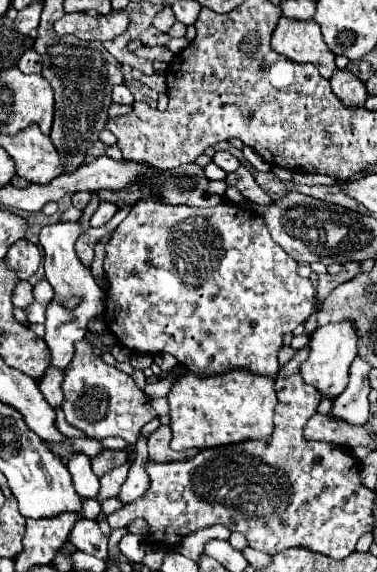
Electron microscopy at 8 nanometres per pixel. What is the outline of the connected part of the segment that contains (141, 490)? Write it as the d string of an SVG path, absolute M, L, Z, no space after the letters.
M143 438L137 440L137 458L133 460L133 466L129 470L129 476L125 480L125 484L121 486L121 492L119 492L119 500L123 504L131 504L139 498L143 498L143 494L149 490L151 486L151 480L149 480L149 474L145 470L147 466L147 442Z

